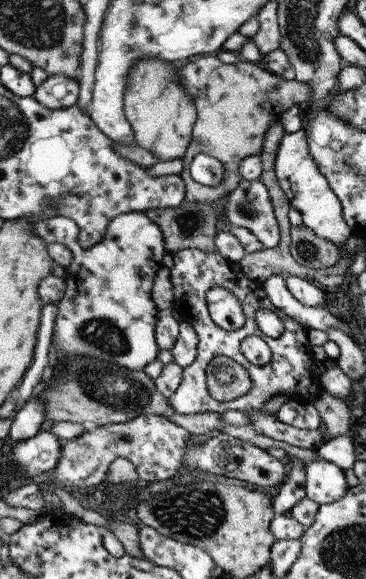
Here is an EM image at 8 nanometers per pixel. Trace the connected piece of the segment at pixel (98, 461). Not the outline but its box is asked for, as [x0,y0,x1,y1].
[41,414,190,488]

